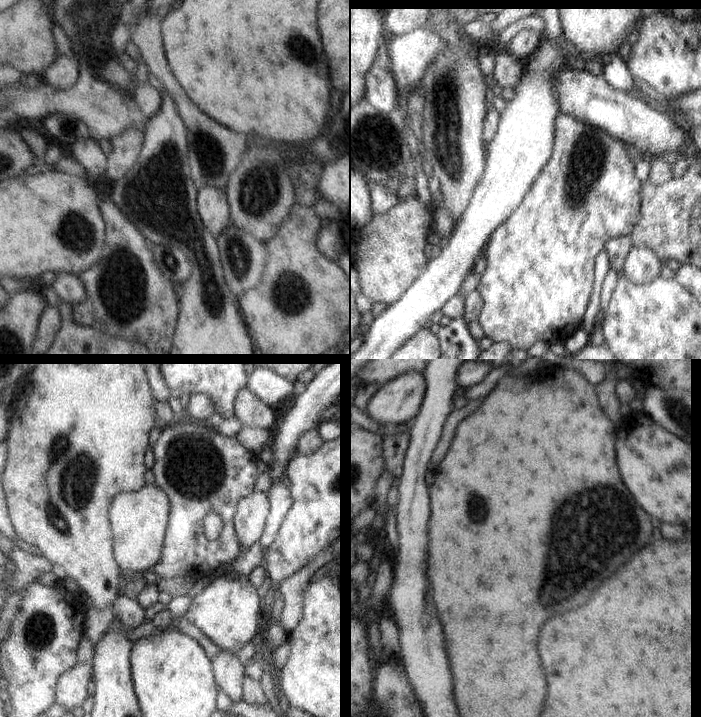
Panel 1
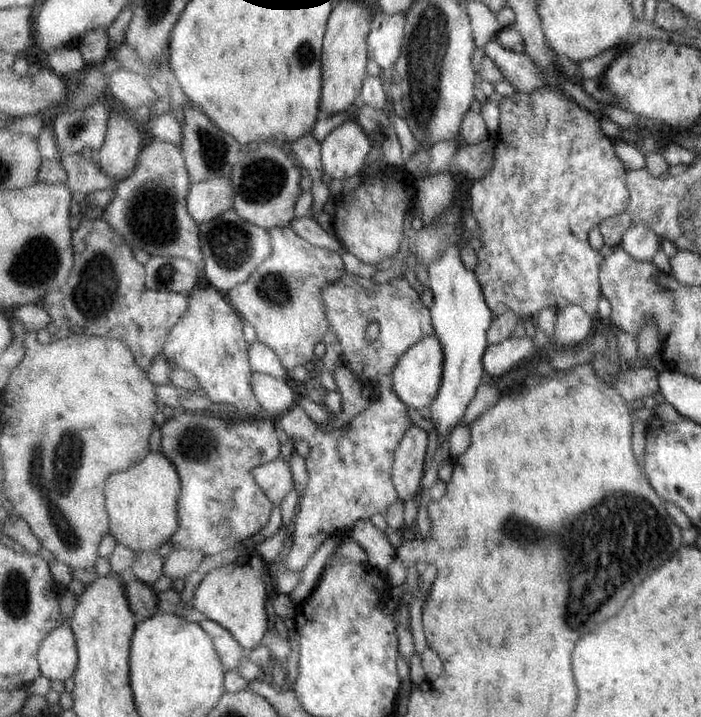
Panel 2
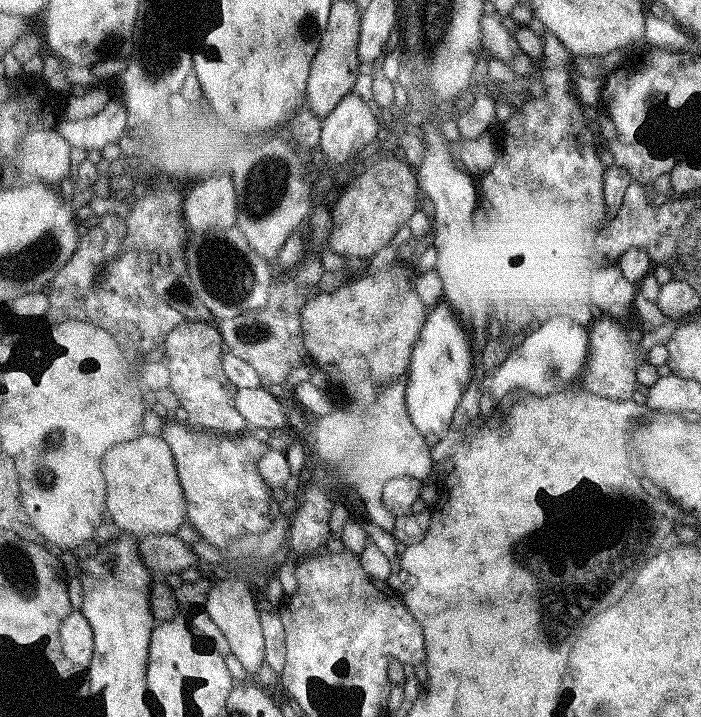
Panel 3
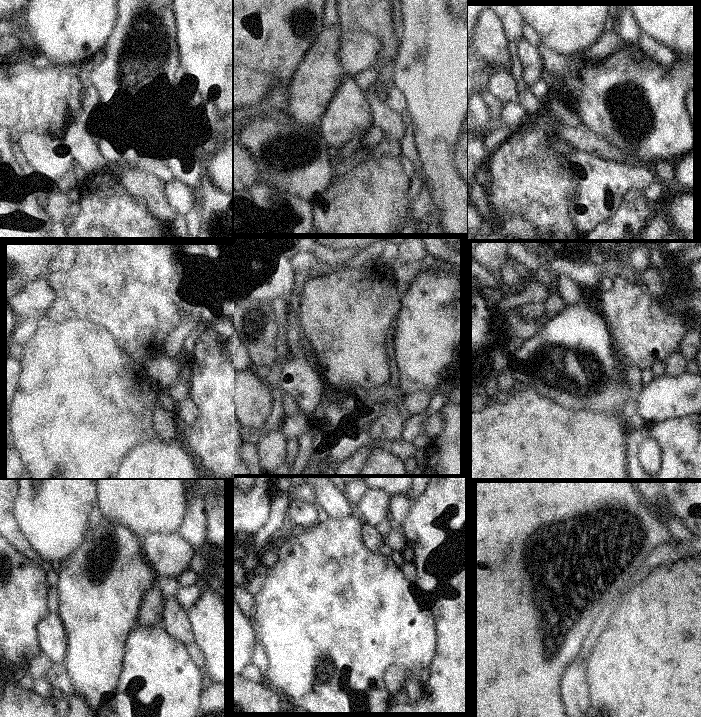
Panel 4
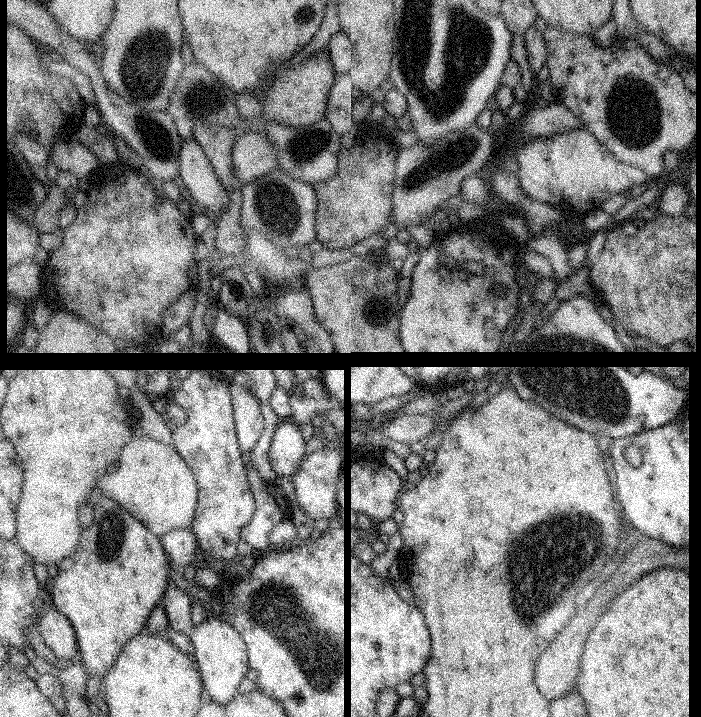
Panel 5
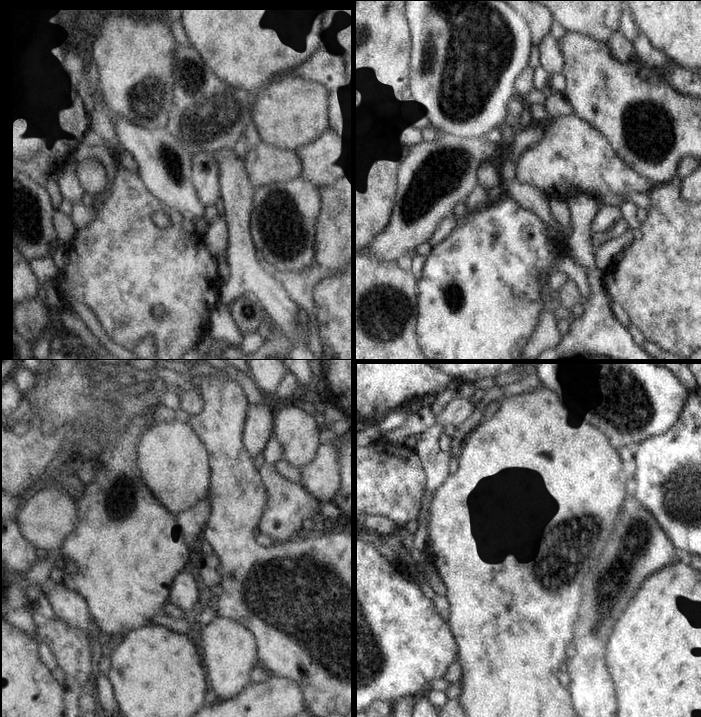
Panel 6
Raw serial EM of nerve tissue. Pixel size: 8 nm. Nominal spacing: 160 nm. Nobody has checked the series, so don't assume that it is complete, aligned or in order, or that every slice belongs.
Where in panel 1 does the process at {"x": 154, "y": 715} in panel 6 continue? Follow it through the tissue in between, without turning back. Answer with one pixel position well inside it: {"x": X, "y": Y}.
{"x": 177, "y": 687}

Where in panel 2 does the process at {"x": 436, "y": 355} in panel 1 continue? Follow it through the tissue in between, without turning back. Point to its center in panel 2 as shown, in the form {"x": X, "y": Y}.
{"x": 396, "y": 308}

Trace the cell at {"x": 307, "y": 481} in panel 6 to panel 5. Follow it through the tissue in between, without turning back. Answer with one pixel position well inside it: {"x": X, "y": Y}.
{"x": 315, "y": 487}

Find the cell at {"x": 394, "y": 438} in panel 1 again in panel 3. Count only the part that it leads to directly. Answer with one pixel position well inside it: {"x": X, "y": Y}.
{"x": 399, "y": 495}

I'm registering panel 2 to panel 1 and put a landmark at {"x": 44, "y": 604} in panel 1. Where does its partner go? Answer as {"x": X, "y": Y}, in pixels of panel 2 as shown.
{"x": 31, "y": 584}

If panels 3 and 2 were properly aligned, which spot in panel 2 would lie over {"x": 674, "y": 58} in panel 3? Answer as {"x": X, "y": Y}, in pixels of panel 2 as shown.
{"x": 663, "y": 52}

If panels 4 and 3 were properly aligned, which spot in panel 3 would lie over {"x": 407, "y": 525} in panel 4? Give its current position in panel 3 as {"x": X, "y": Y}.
{"x": 411, "y": 550}

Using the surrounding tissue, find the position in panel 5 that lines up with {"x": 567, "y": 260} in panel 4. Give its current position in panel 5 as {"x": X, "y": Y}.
{"x": 558, "y": 249}

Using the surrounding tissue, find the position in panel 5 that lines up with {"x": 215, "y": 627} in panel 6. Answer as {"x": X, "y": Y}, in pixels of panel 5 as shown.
{"x": 207, "y": 637}

